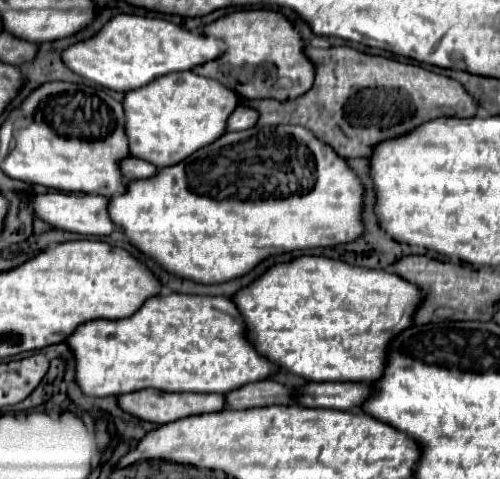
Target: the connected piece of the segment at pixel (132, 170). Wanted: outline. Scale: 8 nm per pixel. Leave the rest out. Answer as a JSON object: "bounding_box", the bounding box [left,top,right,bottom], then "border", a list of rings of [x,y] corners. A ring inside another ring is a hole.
{"bounding_box":[119,156,157,180],"border":[[[127,156],[119,162],[119,170],[123,174],[123,178],[127,180],[137,180],[137,178],[149,178],[157,172],[157,166],[153,166],[147,160],[135,158],[135,156]]]}

